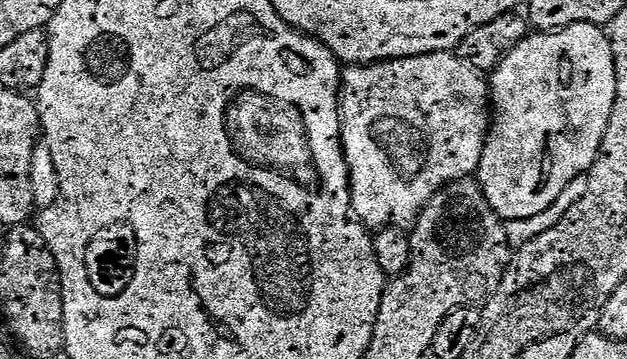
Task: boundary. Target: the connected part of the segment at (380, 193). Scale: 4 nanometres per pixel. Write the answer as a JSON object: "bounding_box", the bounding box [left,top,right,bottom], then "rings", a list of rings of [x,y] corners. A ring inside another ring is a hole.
{"bounding_box":[340,51,490,229],"rings":[[[439,51],[405,59],[386,59],[382,63],[348,65],[343,68],[340,85],[340,144],[344,150],[344,160],[348,166],[348,186],[352,189],[352,214],[369,229],[396,227],[411,228],[420,211],[442,188],[459,179],[475,176],[480,170],[482,149],[490,126],[490,83],[481,72],[466,65],[459,54]]]}

